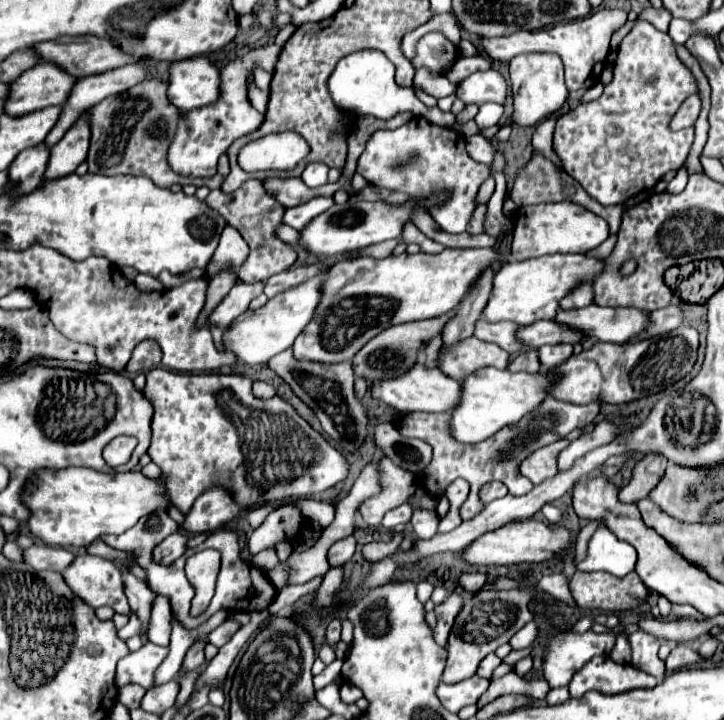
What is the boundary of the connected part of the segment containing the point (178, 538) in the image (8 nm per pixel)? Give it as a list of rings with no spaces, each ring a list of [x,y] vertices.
[[[174,532],[168,538],[164,538],[154,550],[152,550],[152,560],[158,564],[172,564],[176,558],[180,558],[186,552],[186,534]]]

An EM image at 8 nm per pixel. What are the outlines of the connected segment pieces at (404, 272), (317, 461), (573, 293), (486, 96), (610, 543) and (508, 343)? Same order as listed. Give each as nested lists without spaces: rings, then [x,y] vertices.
[[[446,248],[440,254],[402,252],[382,260],[358,258],[352,262],[338,262],[326,272],[320,306],[294,342],[294,356],[318,362],[352,360],[368,340],[392,324],[426,320],[454,310],[488,262],[498,268],[500,252],[492,248]]]
[[[154,368],[146,374],[146,386],[144,386],[144,396],[152,402],[154,406],[154,420],[152,420],[152,444],[150,444],[150,458],[154,464],[158,464],[162,468],[164,480],[166,480],[166,490],[172,498],[172,502],[176,504],[178,510],[188,510],[190,506],[190,496],[200,496],[202,492],[206,492],[208,488],[214,486],[222,486],[226,488],[232,498],[236,500],[236,504],[240,504],[242,508],[250,508],[250,506],[258,506],[258,504],[270,504],[270,502],[282,502],[282,500],[298,500],[298,498],[306,498],[310,494],[328,490],[330,486],[338,484],[340,480],[344,480],[348,476],[348,460],[336,450],[332,448],[326,438],[316,432],[286,400],[282,400],[280,396],[274,398],[256,398],[252,394],[252,380],[248,376],[240,376],[240,374],[222,374],[222,373],[209,373],[209,374],[188,374],[176,373],[165,368]]]
[[[580,282],[578,286],[574,286],[570,290],[568,296],[564,296],[560,300],[562,310],[570,310],[570,308],[578,308],[578,306],[582,308],[582,306],[588,306],[588,304],[592,304],[592,288],[590,288],[588,282]]]
[[[492,68],[486,72],[474,72],[458,84],[456,96],[464,104],[478,104],[478,106],[484,102],[504,104],[506,80],[498,70]]]
[[[596,528],[588,542],[586,558],[578,562],[572,556],[570,562],[580,572],[604,570],[614,576],[626,576],[636,566],[636,550],[628,542],[618,540],[610,528]]]
[[[480,318],[476,324],[474,324],[474,336],[484,340],[484,342],[494,342],[498,344],[500,348],[504,348],[506,352],[510,354],[516,354],[520,352],[522,344],[516,342],[514,338],[514,330],[518,326],[512,324],[512,322],[498,322],[498,324],[490,324],[488,320]]]

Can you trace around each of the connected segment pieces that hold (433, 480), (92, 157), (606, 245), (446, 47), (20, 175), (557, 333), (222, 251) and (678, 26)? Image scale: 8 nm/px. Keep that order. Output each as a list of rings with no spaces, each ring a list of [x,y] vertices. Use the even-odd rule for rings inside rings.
[[[544,398],[540,402],[540,406],[536,406],[522,420],[498,430],[494,436],[490,436],[478,444],[458,444],[446,430],[438,428],[438,414],[428,414],[428,412],[408,412],[402,416],[402,420],[396,422],[396,428],[398,428],[398,432],[402,432],[402,436],[420,438],[432,446],[432,462],[422,472],[416,474],[416,482],[420,484],[420,488],[428,490],[438,500],[436,512],[440,518],[450,508],[448,500],[444,496],[446,486],[452,484],[456,478],[464,478],[470,484],[470,494],[464,500],[464,504],[460,506],[462,520],[468,520],[468,516],[474,516],[484,508],[482,504],[474,504],[474,494],[478,492],[478,488],[482,484],[486,484],[490,480],[504,482],[512,496],[522,496],[522,494],[530,492],[532,482],[518,472],[522,460],[528,458],[534,450],[544,448],[556,440],[562,440],[572,430],[584,428],[586,424],[590,424],[600,414],[600,406],[602,406],[600,402],[590,402],[590,404],[578,406],[578,404],[570,404],[570,402],[562,402],[562,400],[554,400],[554,398]]]
[[[148,78],[140,84],[128,88],[122,94],[108,96],[94,108],[90,108],[92,114],[92,138],[90,138],[90,152],[88,152],[88,164],[92,174],[134,174],[134,176],[148,176],[158,186],[172,186],[172,184],[206,186],[210,190],[220,188],[224,178],[228,176],[228,160],[222,156],[218,164],[218,172],[212,178],[192,178],[178,176],[176,172],[170,172],[166,164],[166,146],[170,146],[170,140],[174,136],[174,128],[180,118],[180,110],[174,108],[166,100],[166,82]]]
[[[608,236],[600,246],[590,250],[590,252],[586,252],[586,256],[590,256],[590,258],[604,258],[614,248],[614,242],[616,242],[616,236]]]
[[[430,32],[418,40],[414,66],[426,66],[434,74],[444,74],[456,60],[458,50],[440,32]]]
[[[46,144],[30,146],[16,156],[14,164],[10,164],[10,180],[20,182],[16,192],[26,194],[42,182],[48,158],[50,158],[50,148],[46,148]]]
[[[538,320],[528,326],[520,326],[516,338],[528,348],[540,348],[544,344],[560,344],[570,342],[576,344],[582,338],[582,332],[574,332],[574,328],[562,328],[554,324],[554,320]]]
[[[226,224],[220,244],[210,260],[210,264],[206,266],[206,272],[218,272],[218,268],[226,268],[226,266],[234,266],[238,268],[242,264],[242,260],[246,260],[248,256],[248,244],[244,242],[244,238],[240,236],[240,232],[236,228],[232,228],[230,224]]]
[[[674,18],[670,24],[670,36],[676,44],[684,44],[684,40],[692,36],[696,28],[700,28],[700,22],[686,22],[682,18]]]

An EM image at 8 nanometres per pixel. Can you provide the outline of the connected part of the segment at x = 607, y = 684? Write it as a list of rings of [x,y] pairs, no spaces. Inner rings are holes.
[[[594,656],[570,682],[570,696],[584,696],[588,690],[618,694],[634,688],[654,688],[656,678],[630,666],[616,664],[610,656]]]

